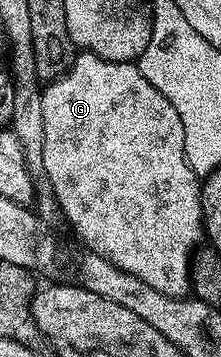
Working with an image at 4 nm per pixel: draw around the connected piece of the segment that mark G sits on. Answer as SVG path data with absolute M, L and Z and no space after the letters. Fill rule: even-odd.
M80 52L75 62L68 67L66 73L62 73L57 80L50 82L43 89L41 99L41 115L45 117L45 145L43 147L43 173L46 184L51 186L51 192L55 195L55 203L58 212L67 216L69 224L75 228L75 233L87 244L86 248L92 253L109 259L121 271L129 271L129 275L137 275L153 287L153 291L161 291L161 295L170 297L188 296L191 288L191 258L196 249L204 240L203 232L203 208L199 198L201 188L200 178L189 167L185 155L185 127L181 127L181 115L145 75L141 75L138 64L129 61L110 61L101 59L92 53Z

